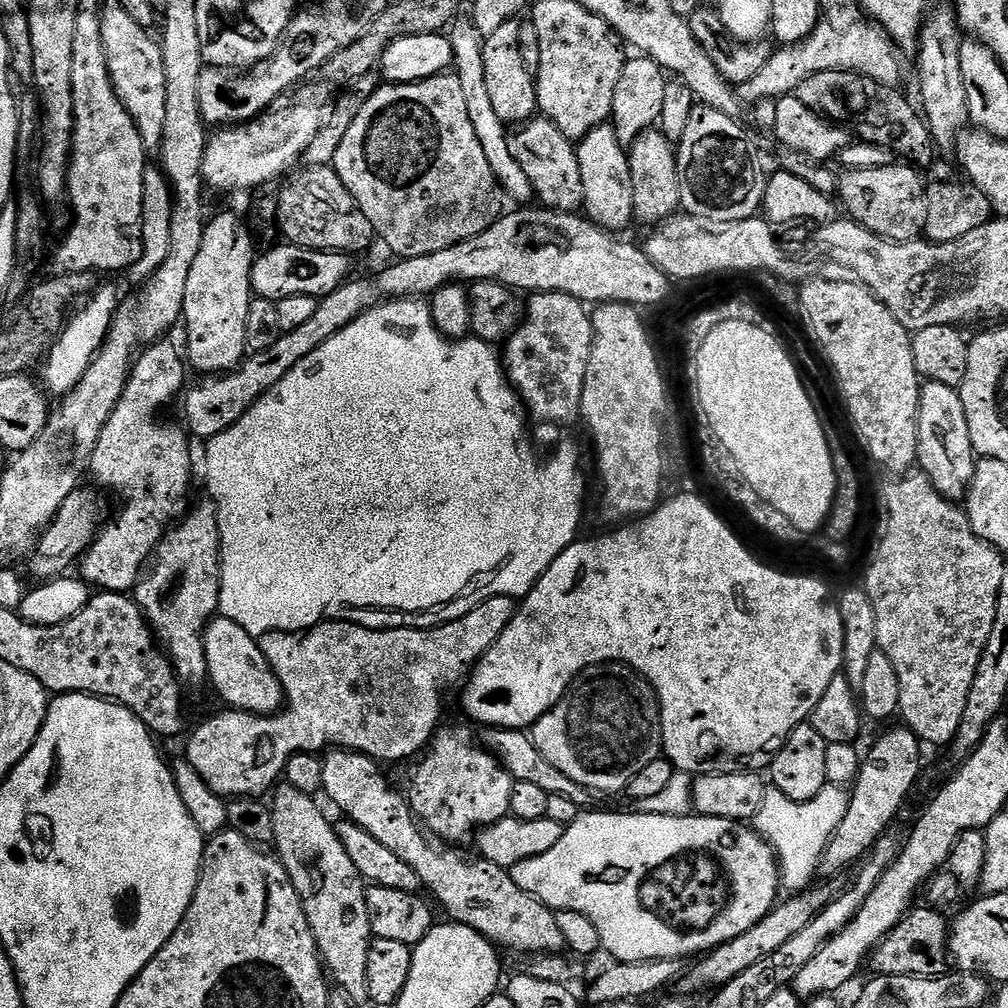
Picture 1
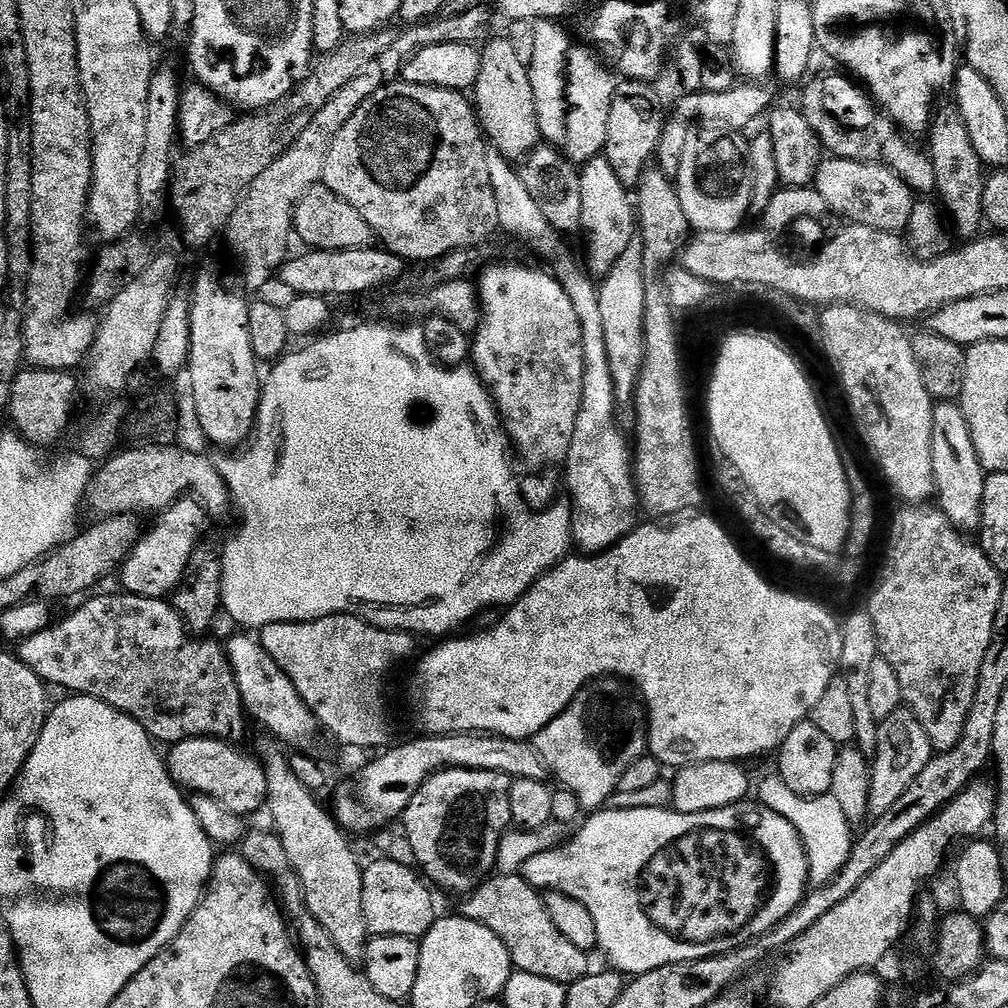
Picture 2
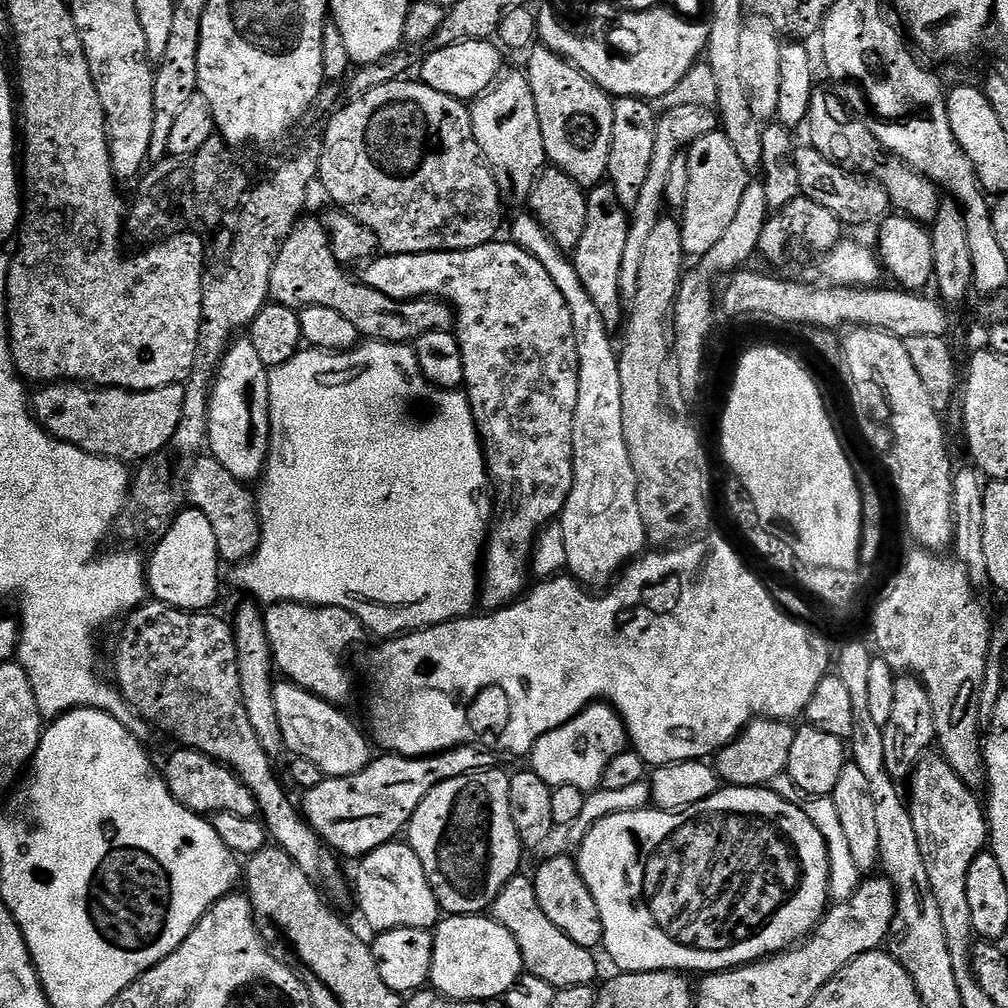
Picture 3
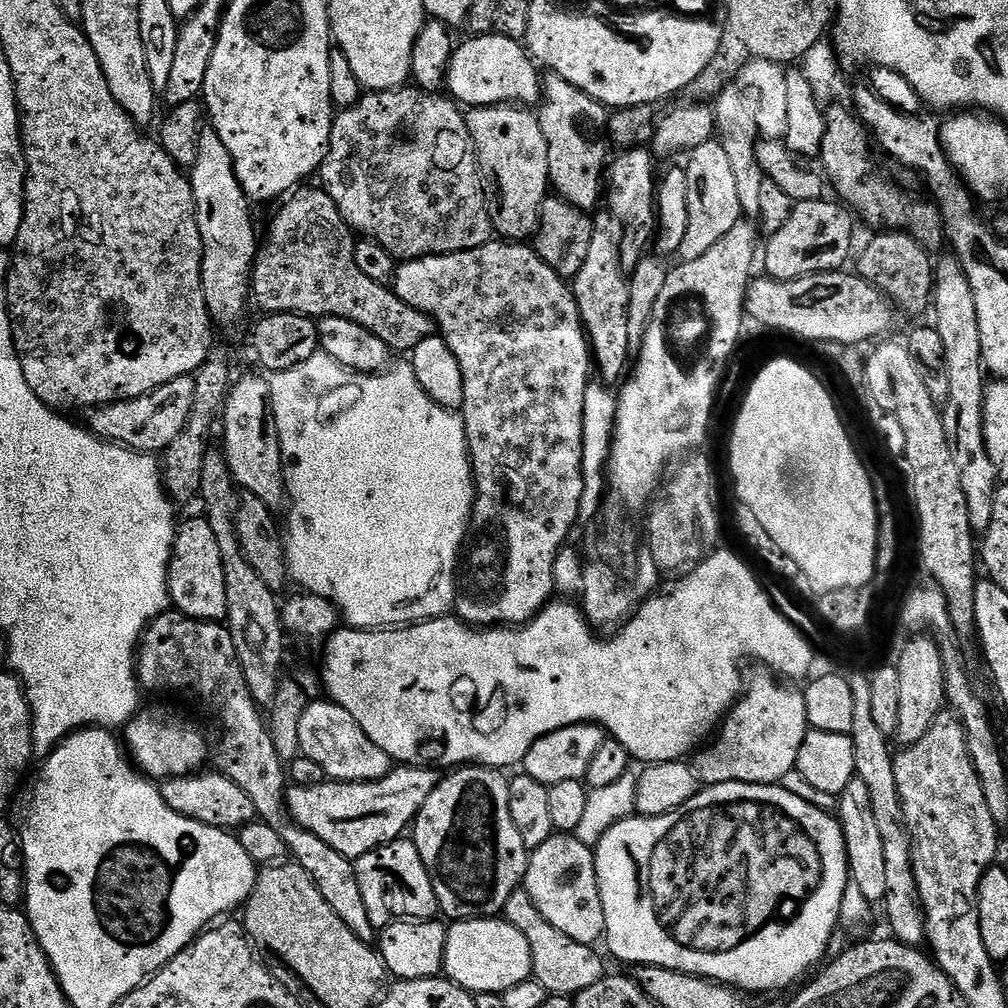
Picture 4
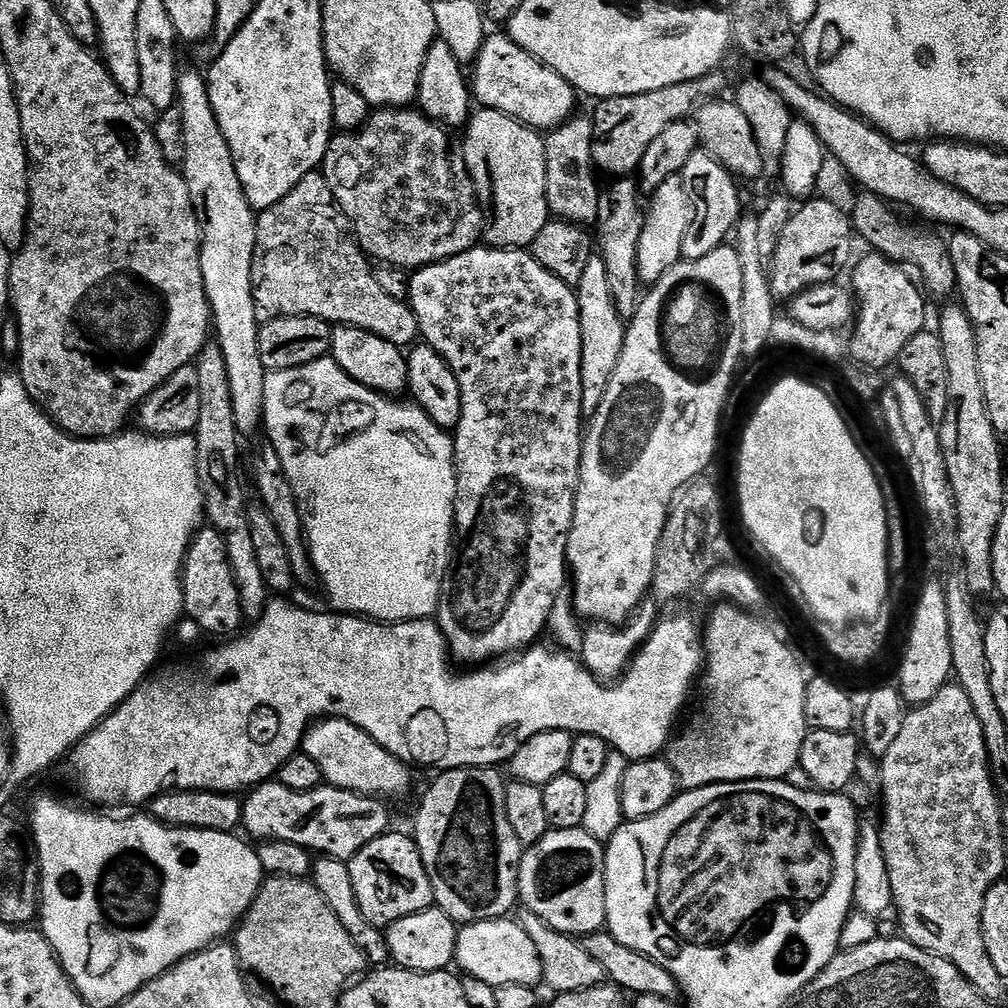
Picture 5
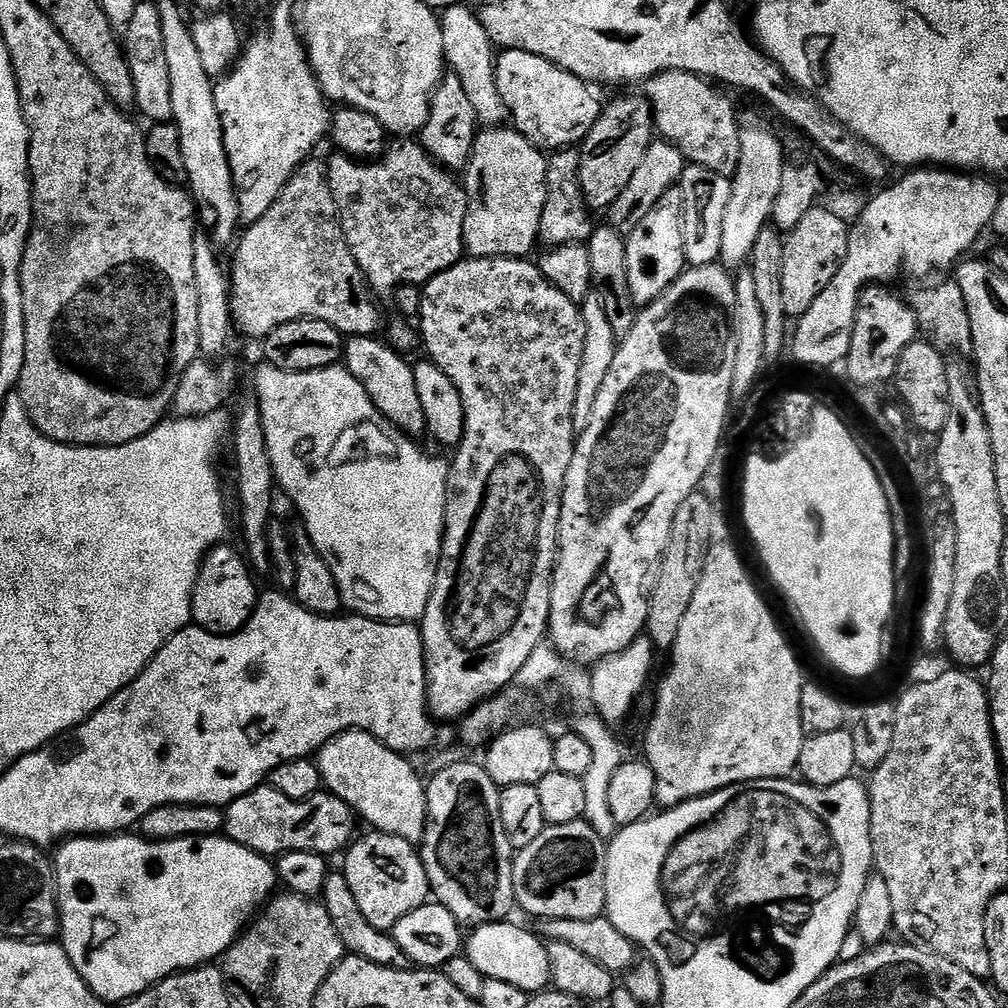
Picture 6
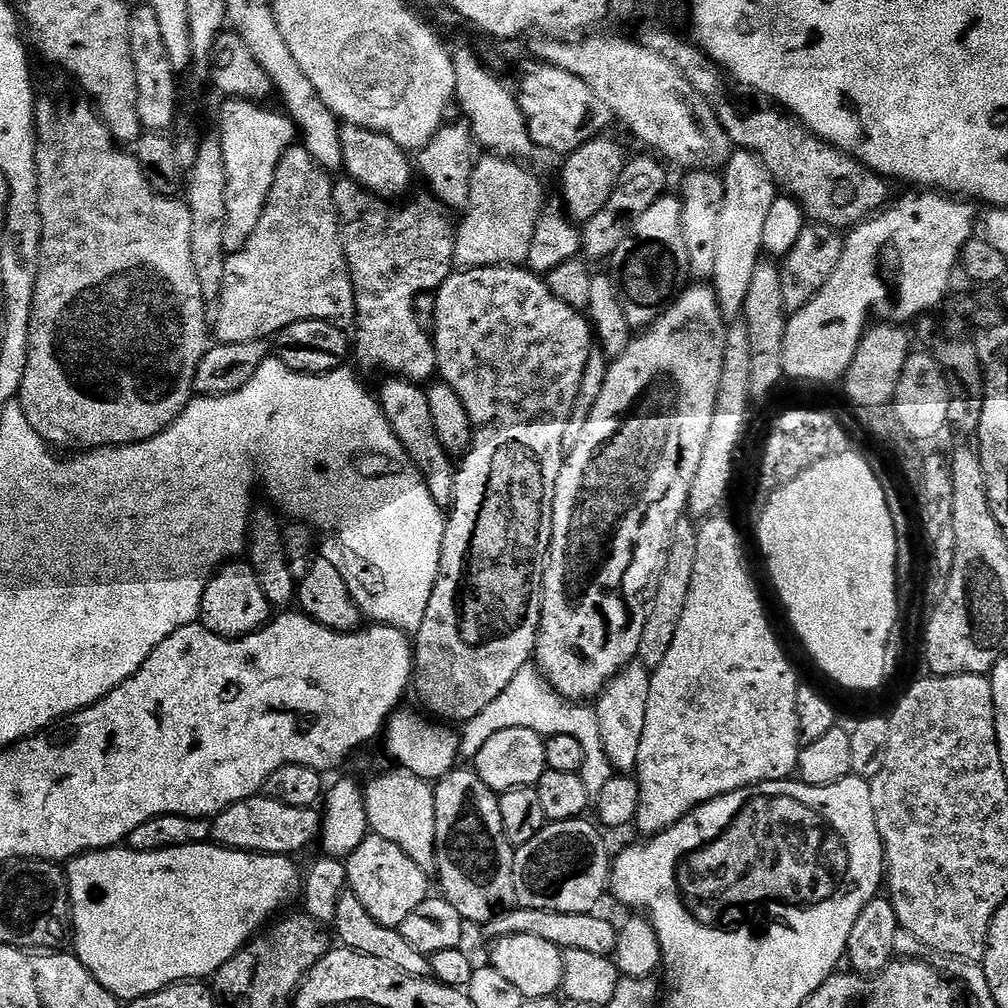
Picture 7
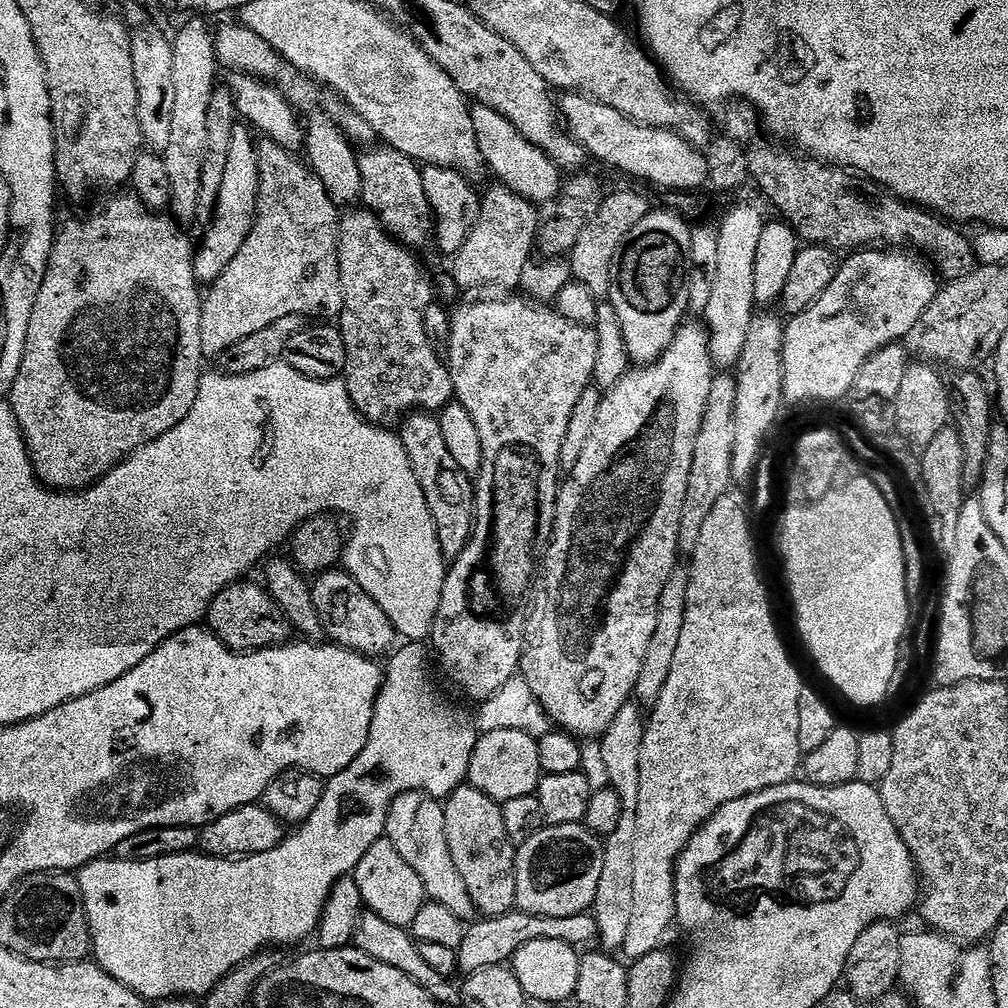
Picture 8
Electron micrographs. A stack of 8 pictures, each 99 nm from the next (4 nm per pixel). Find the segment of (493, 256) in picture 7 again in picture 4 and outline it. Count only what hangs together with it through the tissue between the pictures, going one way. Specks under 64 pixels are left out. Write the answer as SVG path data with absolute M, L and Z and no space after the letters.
M491 104L489 108L468 108L466 119L472 145L476 147L476 162L480 165L481 177L490 182L486 188L486 195L495 235L508 242L524 242L535 237L540 211L550 195L548 151L539 115L524 106Z

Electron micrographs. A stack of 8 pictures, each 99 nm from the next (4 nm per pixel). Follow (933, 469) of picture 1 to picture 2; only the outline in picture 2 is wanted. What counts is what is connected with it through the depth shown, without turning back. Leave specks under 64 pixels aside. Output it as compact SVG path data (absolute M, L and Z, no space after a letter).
M940 402L934 407L934 434L932 435L932 453L936 459L936 496L938 507L946 514L946 518L959 532L976 534L980 531L980 524L984 521L982 514L982 490L986 470L978 458L978 450L974 450L974 438L970 434L970 426L966 422L964 412L959 403Z

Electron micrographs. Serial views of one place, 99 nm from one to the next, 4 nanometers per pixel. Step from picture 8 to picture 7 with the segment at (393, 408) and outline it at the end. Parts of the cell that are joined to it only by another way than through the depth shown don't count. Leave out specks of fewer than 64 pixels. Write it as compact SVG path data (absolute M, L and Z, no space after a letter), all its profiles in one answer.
M351 178L343 179L335 181L332 197L336 203L336 212L340 216L344 253L356 291L355 359L357 356L366 368L386 370L388 374L412 383L427 383L426 380L431 381L437 375L436 345L432 343L431 335L424 332L419 324L416 314L417 301L424 293L435 293L454 271L454 220L452 224L451 218L448 217L451 216L449 209L431 194L423 194L424 196L418 197L413 204L399 204L373 196Z

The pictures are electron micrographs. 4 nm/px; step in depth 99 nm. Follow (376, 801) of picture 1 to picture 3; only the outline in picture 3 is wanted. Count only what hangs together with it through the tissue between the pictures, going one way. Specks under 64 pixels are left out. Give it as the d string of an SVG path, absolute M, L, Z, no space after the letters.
M518 874L498 894L493 902L490 915L497 920L510 934L514 934L514 942L518 942L518 950L522 954L524 972L529 976L542 978L542 982L550 982L557 990L573 988L583 984L592 984L596 976L596 960L593 949L578 946L574 938L562 934L550 918L538 906L538 894L536 893L536 881L531 875Z

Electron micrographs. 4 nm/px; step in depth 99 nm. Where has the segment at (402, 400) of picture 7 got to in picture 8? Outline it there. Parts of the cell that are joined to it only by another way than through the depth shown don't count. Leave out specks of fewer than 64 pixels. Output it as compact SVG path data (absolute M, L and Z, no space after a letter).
M414 411L399 422L398 435L410 458L410 466L422 486L422 494L426 498L426 506L432 515L436 537L444 559L448 562L457 560L472 536L476 510L473 481L469 473L464 472L462 466L458 466L458 461L450 455L450 450L442 438L439 415Z

